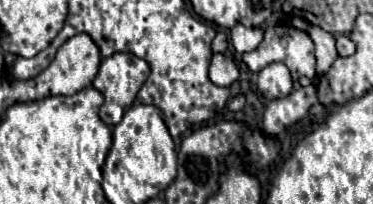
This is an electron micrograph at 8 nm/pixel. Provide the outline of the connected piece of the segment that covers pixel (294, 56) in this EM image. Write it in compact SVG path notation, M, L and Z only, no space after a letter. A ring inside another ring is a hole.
M279 21L277 25L267 25L263 31L263 41L249 53L243 53L243 63L249 71L257 73L269 63L285 63L293 75L299 77L315 77L315 55L313 41L305 31L295 29L289 23ZM271 33L277 33L271 37Z

